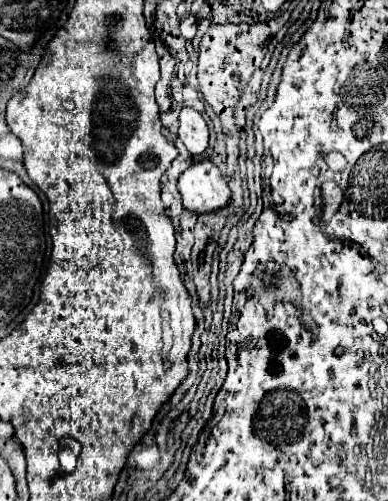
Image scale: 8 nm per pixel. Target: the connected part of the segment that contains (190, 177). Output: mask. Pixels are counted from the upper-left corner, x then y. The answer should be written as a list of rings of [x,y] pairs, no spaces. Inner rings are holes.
[[[208,159],[188,167],[180,175],[178,191],[182,205],[196,215],[224,209],[230,203],[230,187],[220,169]]]

